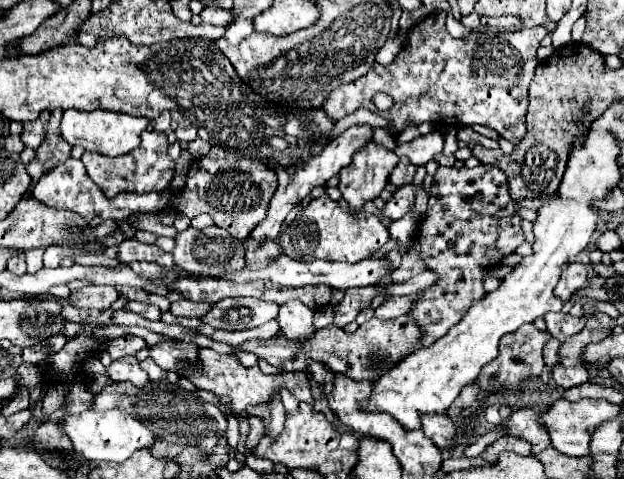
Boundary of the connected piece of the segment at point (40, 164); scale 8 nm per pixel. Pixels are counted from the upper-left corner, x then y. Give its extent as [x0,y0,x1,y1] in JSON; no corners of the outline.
[22,109,72,199]

